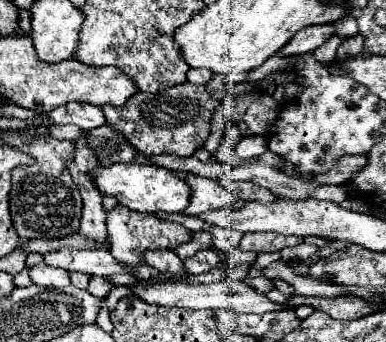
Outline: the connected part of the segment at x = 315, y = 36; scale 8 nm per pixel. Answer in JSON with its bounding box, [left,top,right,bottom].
[279,25,333,55]

